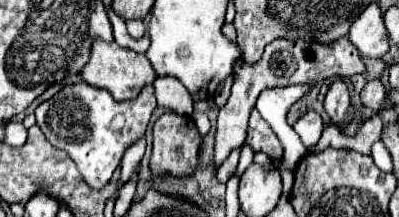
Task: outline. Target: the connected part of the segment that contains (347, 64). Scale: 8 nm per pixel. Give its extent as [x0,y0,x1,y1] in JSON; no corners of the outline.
[215,37,365,165]

